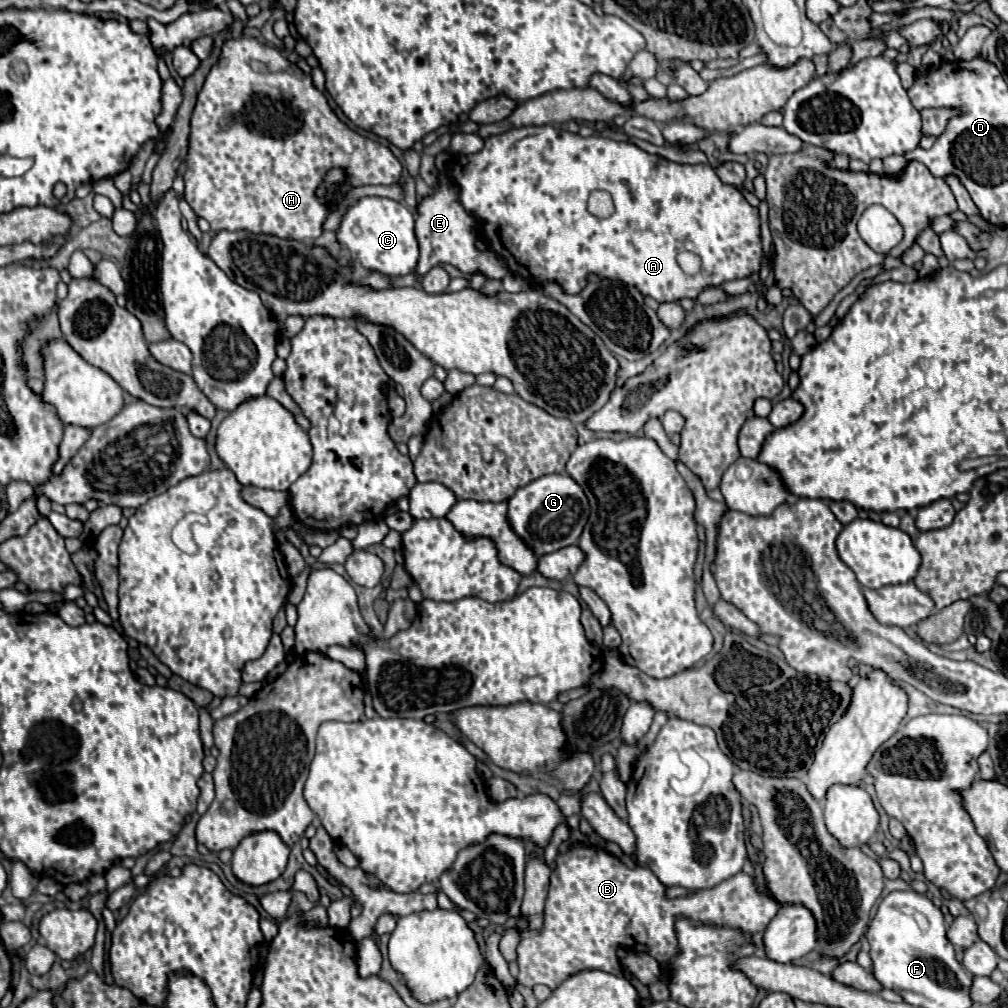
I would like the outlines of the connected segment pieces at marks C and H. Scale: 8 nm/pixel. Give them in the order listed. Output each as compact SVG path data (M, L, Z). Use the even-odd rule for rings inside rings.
M365 196L355 204L345 208L339 228L335 230L337 242L345 246L353 260L357 260L363 268L375 270L383 276L397 278L407 276L415 270L415 262L419 260L419 242L415 236L415 218L407 206L395 202L391 198Z
M241 36L241 38L231 38L223 44L221 48L221 56L217 60L217 64L211 68L211 72L205 78L205 84L197 96L197 104L191 116L191 134L189 134L189 152L185 156L185 200L187 204L193 208L193 212L199 218L205 218L211 224L213 232L219 230L247 230L253 234L271 234L277 238L289 238L289 240L299 240L299 242L309 242L315 240L317 236L321 236L321 226L329 214L327 206L323 204L323 200L315 198L315 188L319 186L323 174L335 166L345 168L351 174L351 184L353 186L363 186L363 184L383 184L383 186L393 186L399 184L401 174L403 174L403 166L401 162L393 156L393 152L369 138L363 138L361 134L353 132L345 122L341 122L337 118L337 114L333 112L333 108L329 106L327 98L323 92L319 92L311 80L311 76L305 76L303 70L297 64L291 64L287 58L281 56L281 52L273 46L267 46L263 42L259 42L257 38L251 36Z

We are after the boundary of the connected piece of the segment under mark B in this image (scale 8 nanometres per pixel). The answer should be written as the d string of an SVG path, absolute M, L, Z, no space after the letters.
M601 846L569 848L561 852L555 862L557 866L551 874L551 888L543 910L543 926L539 930L529 930L527 916L517 920L517 930L521 934L517 946L517 982L529 988L545 984L553 990L571 974L587 968L621 976L623 970L617 960L619 946L633 952L647 952L659 964L667 964L681 954L675 930L679 918L753 934L763 932L781 908L775 900L759 896L753 878L745 872L731 876L715 888L669 900L665 896L667 886L661 884L649 868L627 868Z

